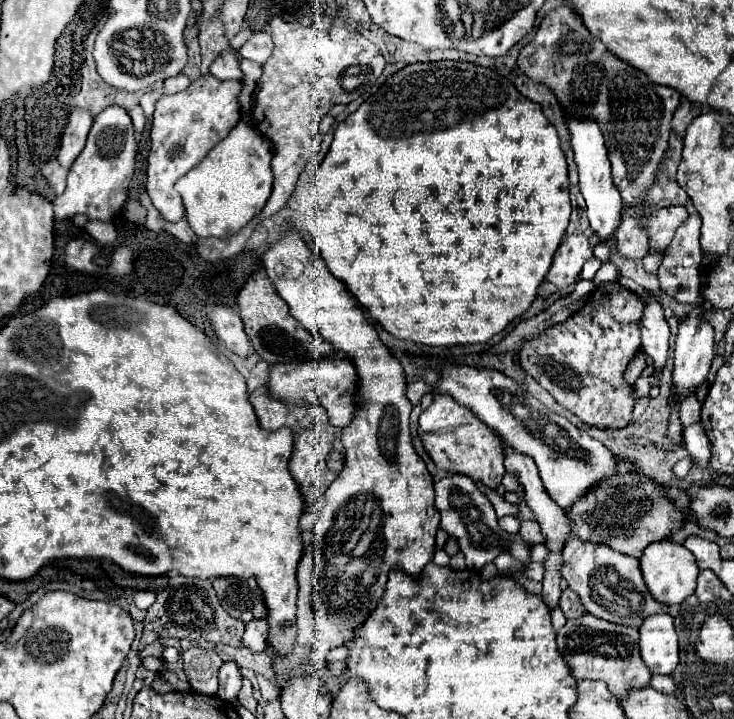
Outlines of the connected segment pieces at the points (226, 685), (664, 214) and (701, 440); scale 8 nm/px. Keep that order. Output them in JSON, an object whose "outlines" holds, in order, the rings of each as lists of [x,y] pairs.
{"outlines":[[[[224,662],[222,668],[220,668],[220,690],[218,690],[218,696],[220,698],[226,698],[226,700],[232,700],[238,696],[240,692],[240,686],[242,686],[242,676],[238,672],[238,666],[236,662]]],[[[670,206],[670,208],[662,208],[656,210],[652,214],[646,214],[642,222],[642,226],[646,228],[648,236],[650,236],[650,248],[656,250],[666,250],[666,246],[670,244],[676,228],[688,218],[688,212],[684,206]]],[[[696,422],[696,424],[692,424],[684,430],[684,444],[686,444],[688,454],[694,458],[694,462],[698,466],[708,466],[708,462],[710,462],[710,442],[708,442],[700,422]]]]}

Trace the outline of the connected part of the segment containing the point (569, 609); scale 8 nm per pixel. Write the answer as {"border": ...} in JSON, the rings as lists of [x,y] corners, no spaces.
{"border":[[[566,588],[562,592],[562,598],[560,598],[560,608],[564,612],[564,616],[570,620],[570,618],[580,618],[582,614],[586,614],[586,608],[582,606],[578,594],[574,594],[570,588]]]}

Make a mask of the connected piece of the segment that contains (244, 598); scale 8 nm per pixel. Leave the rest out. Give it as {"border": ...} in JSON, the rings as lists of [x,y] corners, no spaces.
{"border":[[[214,578],[212,584],[220,598],[222,608],[230,616],[242,622],[250,622],[254,618],[266,618],[268,610],[266,610],[264,594],[254,578],[248,578],[248,580]]]}

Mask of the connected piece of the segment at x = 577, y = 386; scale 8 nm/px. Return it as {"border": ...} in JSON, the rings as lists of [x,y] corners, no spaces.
{"border":[[[600,284],[596,286],[588,302],[566,322],[548,328],[536,338],[526,338],[516,354],[516,360],[520,368],[530,374],[544,390],[548,390],[560,406],[574,412],[584,424],[594,428],[624,428],[630,424],[636,404],[634,384],[628,384],[624,380],[624,372],[628,368],[628,362],[640,350],[638,320],[642,318],[642,310],[644,302],[622,284]]]}

